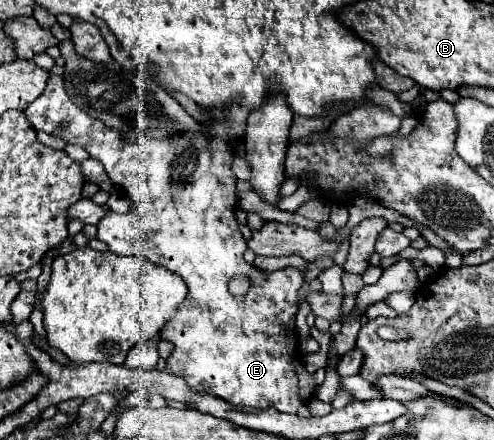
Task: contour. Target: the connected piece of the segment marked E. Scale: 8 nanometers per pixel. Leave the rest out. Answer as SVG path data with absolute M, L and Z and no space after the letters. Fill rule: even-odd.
M49 76L43 94L35 102L31 102L31 106L25 110L25 116L33 128L43 130L47 134L57 134L67 144L77 144L85 148L91 154L91 158L97 158L105 166L111 182L129 194L131 210L127 214L107 210L107 214L97 224L97 238L117 254L147 258L149 262L165 266L167 270L179 274L185 280L189 294L181 304L181 310L177 310L177 314L173 316L173 320L169 320L169 326L165 326L163 332L163 338L175 344L175 350L167 360L167 370L183 374L185 382L193 390L209 392L231 404L251 408L273 406L277 410L293 410L287 414L297 414L299 406L307 404L307 400L319 388L315 376L309 374L301 364L299 342L295 334L297 290L303 284L303 274L297 268L263 272L247 264L243 260L247 244L243 242L243 236L235 222L237 178L231 172L231 162L235 158L233 142L245 136L249 108L229 108L225 110L225 114L217 118L211 132L215 138L215 146L219 148L213 150L207 150L207 142L205 138L201 138L201 134L193 136L193 144L189 144L187 148L147 148L141 144L127 144L119 138L117 132L105 128L103 122L89 118L83 110L77 110L77 106L73 106L71 98L65 92L61 76ZM235 274L249 274L251 288L243 296L233 296L229 292L229 280Z

